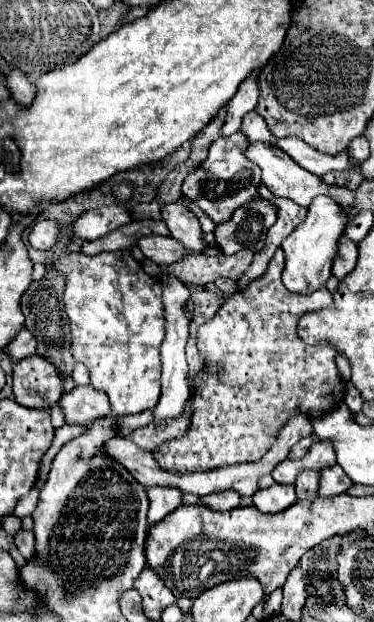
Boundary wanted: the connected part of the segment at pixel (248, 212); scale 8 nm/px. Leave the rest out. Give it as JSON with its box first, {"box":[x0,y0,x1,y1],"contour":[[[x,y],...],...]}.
{"box":[216,198,276,254],"contour":[[[256,198],[250,206],[242,206],[232,214],[228,222],[218,224],[216,242],[224,254],[236,254],[238,250],[258,252],[264,248],[266,232],[276,222],[276,210],[264,198]]]}

